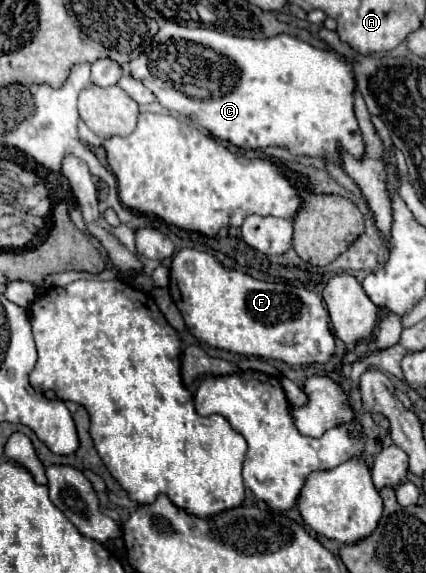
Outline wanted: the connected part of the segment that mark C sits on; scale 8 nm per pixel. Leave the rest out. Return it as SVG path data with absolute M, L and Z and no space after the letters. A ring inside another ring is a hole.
M167 22L153 38L149 52L143 52L129 62L129 70L135 80L143 82L143 86L155 94L161 106L185 114L215 138L223 138L237 148L257 150L267 146L287 146L293 154L323 156L337 162L341 142L345 152L363 156L363 140L353 114L355 74L351 62L343 60L333 50L313 48L295 36L279 34L257 40Z

